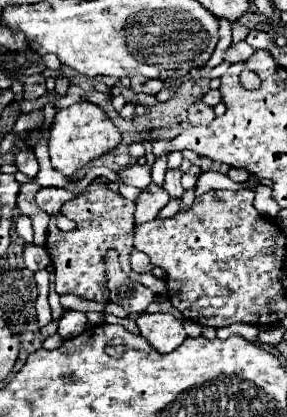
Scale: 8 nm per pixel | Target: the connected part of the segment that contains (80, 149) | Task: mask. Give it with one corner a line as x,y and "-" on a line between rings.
77,102
77,104
69,106
69,108
57,110
55,120
49,126
49,130
45,130
43,124
39,124
33,130
27,132
27,144
31,144
31,148
33,148
41,138
45,138
45,134
47,134
51,166
57,172
65,174
65,176
71,176
75,170
85,166
89,160
93,160
93,158
109,152
117,144
121,144
119,130
107,118
107,114
97,104
93,104
93,102

